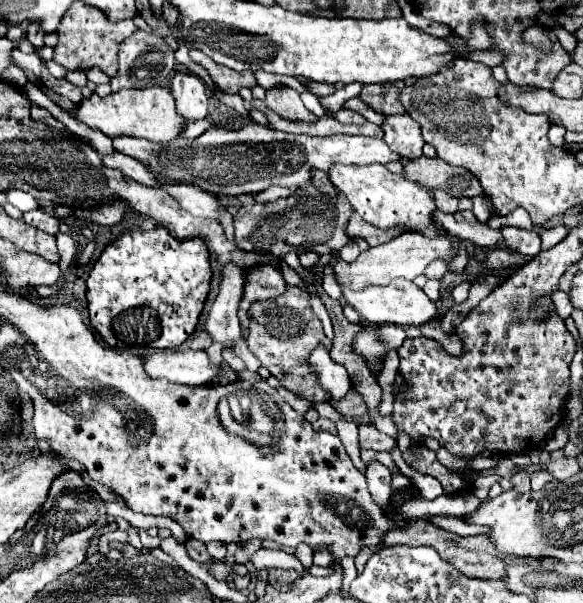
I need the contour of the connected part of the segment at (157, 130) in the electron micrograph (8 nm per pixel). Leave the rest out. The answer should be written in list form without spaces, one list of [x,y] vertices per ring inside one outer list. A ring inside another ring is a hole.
[[[151,86],[143,90],[117,90],[105,98],[93,92],[89,98],[83,98],[79,106],[75,106],[75,110],[69,110],[69,114],[89,128],[101,130],[109,138],[129,136],[149,142],[171,142],[185,128],[185,120],[175,112],[173,94],[161,86]]]

